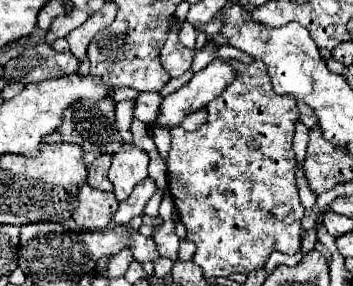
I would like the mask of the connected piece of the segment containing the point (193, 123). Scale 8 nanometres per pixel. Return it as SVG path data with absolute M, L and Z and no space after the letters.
M201 109L201 111L195 111L193 115L187 115L187 117L185 117L185 123L181 123L181 127L183 127L185 131L195 131L195 129L199 129L205 121L207 121L207 111Z

